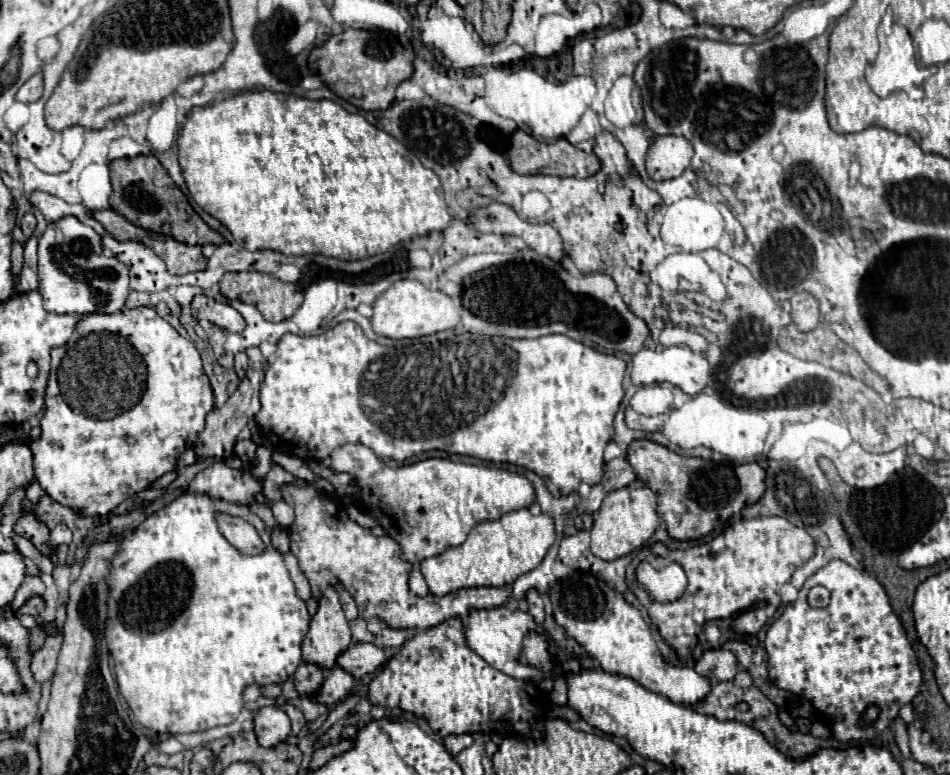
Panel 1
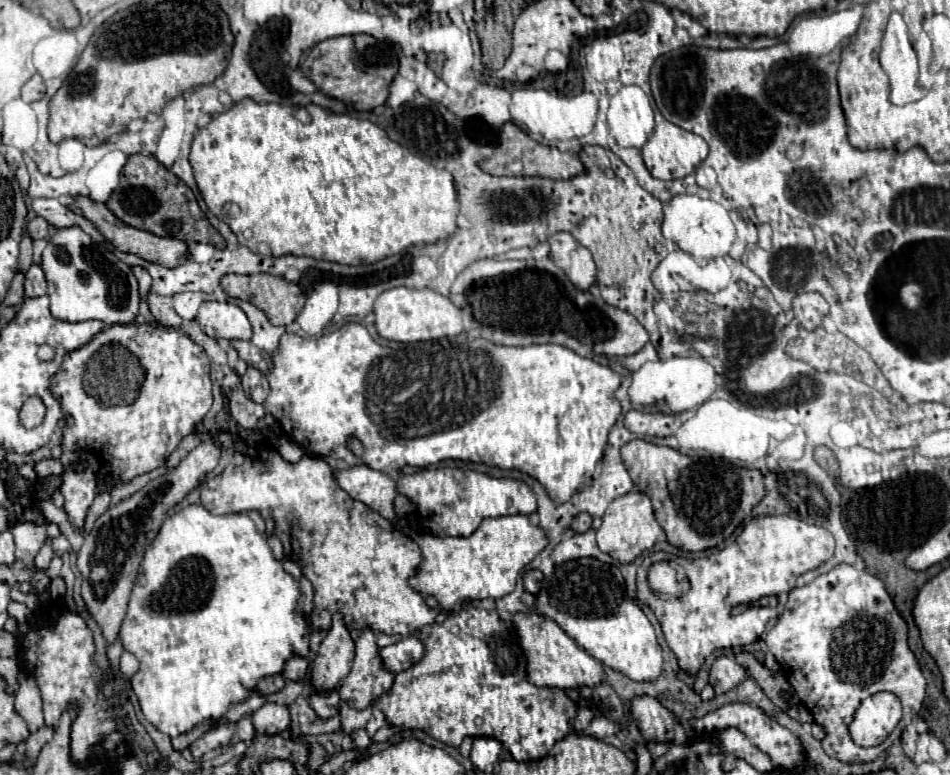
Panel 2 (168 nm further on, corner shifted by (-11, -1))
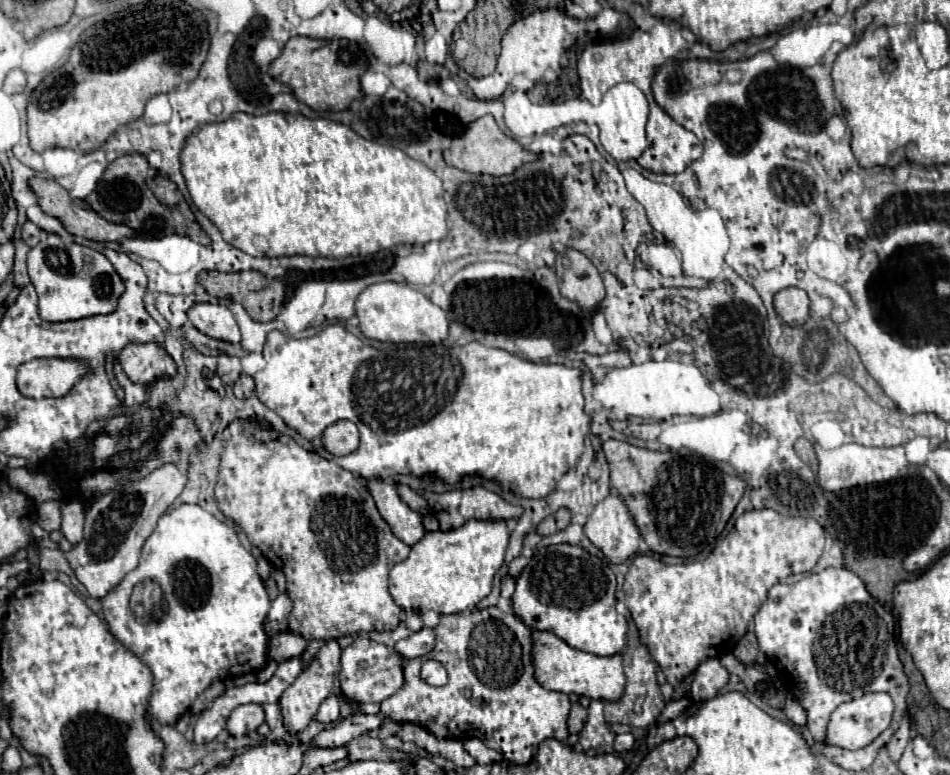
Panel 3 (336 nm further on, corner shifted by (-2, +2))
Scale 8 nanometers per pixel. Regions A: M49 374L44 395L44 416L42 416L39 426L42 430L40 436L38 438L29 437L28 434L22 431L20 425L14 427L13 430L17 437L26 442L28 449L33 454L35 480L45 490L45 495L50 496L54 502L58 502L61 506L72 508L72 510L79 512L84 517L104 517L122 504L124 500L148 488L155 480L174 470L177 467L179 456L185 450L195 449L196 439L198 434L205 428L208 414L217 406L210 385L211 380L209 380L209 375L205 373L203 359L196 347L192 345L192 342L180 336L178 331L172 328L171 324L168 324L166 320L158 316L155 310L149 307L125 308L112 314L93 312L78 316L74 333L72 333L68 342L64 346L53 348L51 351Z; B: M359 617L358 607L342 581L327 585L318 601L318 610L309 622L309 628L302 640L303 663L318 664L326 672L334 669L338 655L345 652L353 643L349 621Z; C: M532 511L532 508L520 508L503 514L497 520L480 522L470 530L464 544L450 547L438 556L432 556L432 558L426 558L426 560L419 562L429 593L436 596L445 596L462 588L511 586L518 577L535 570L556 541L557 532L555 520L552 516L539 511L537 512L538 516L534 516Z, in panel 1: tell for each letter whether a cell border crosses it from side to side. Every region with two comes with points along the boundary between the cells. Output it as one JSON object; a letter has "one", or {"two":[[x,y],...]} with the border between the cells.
{"A":"one","B":{"two":[[334,585],[333,587],[338,594],[343,614],[348,621]]},"C":"one"}

